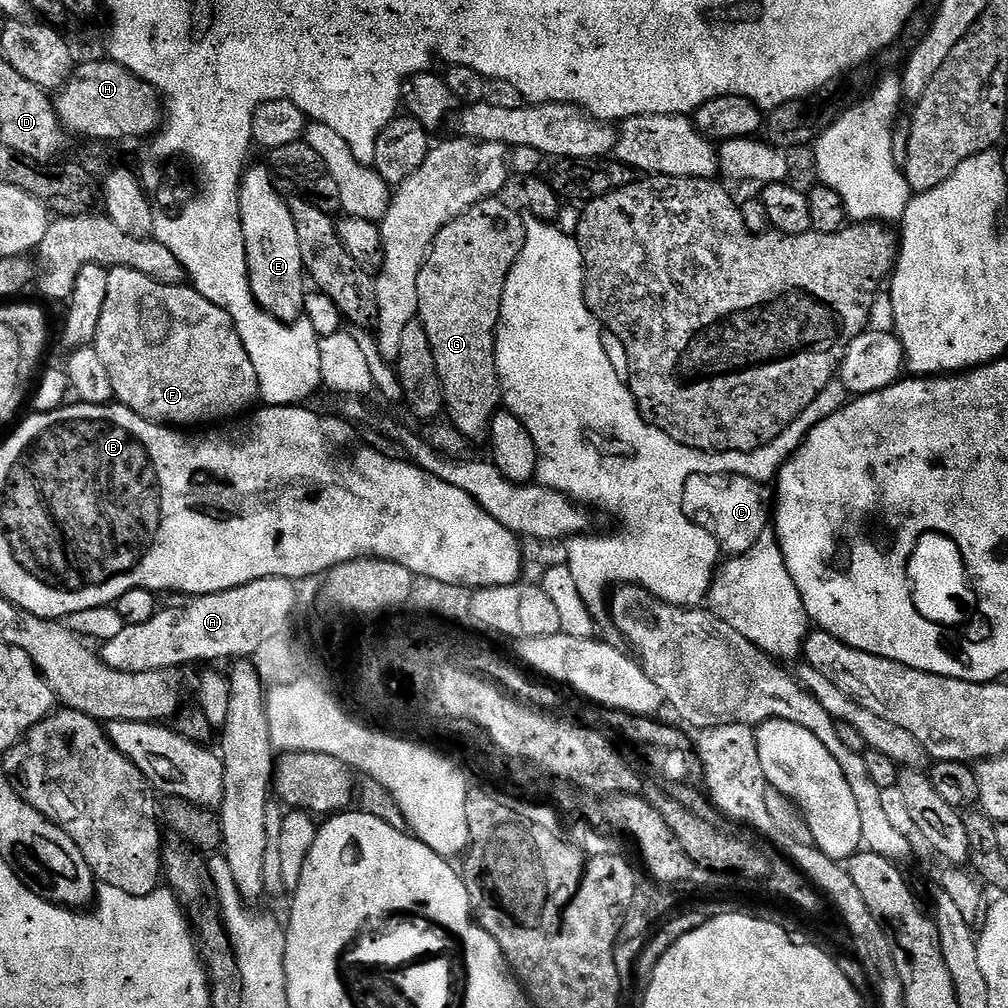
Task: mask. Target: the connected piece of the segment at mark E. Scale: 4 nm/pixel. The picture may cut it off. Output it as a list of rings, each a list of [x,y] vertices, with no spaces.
[[[263,163],[254,164],[240,178],[240,221],[242,238],[246,242],[250,286],[256,303],[271,316],[285,322],[295,322],[305,315],[306,295],[306,273],[296,219],[292,217],[291,203],[287,199],[284,201],[276,189],[278,184],[272,169]]]

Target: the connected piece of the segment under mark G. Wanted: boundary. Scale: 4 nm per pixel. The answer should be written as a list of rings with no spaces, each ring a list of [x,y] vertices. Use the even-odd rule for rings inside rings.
[[[483,200],[447,224],[418,274],[418,319],[434,350],[446,416],[468,440],[487,441],[492,420],[502,408],[500,375],[496,373],[500,307],[508,275],[524,245],[524,216],[502,201]]]

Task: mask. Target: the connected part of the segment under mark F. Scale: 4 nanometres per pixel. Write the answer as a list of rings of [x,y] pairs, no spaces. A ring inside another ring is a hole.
[[[113,268],[109,271],[108,277],[110,283],[106,289],[106,302],[102,308],[102,318],[96,331],[94,347],[98,350],[98,358],[102,358],[106,371],[110,373],[110,382],[114,385],[115,399],[119,403],[134,410],[134,414],[152,420],[156,424],[179,426],[184,430],[188,430],[191,424],[212,424],[215,420],[228,420],[231,416],[238,415],[239,412],[246,411],[245,413],[247,413],[257,403],[260,386],[258,374],[254,372],[254,362],[250,360],[250,354],[246,352],[246,346],[242,342],[232,319],[218,306],[214,306],[214,302],[202,298],[202,294],[191,286],[160,284],[146,274],[138,274],[138,270]]]

